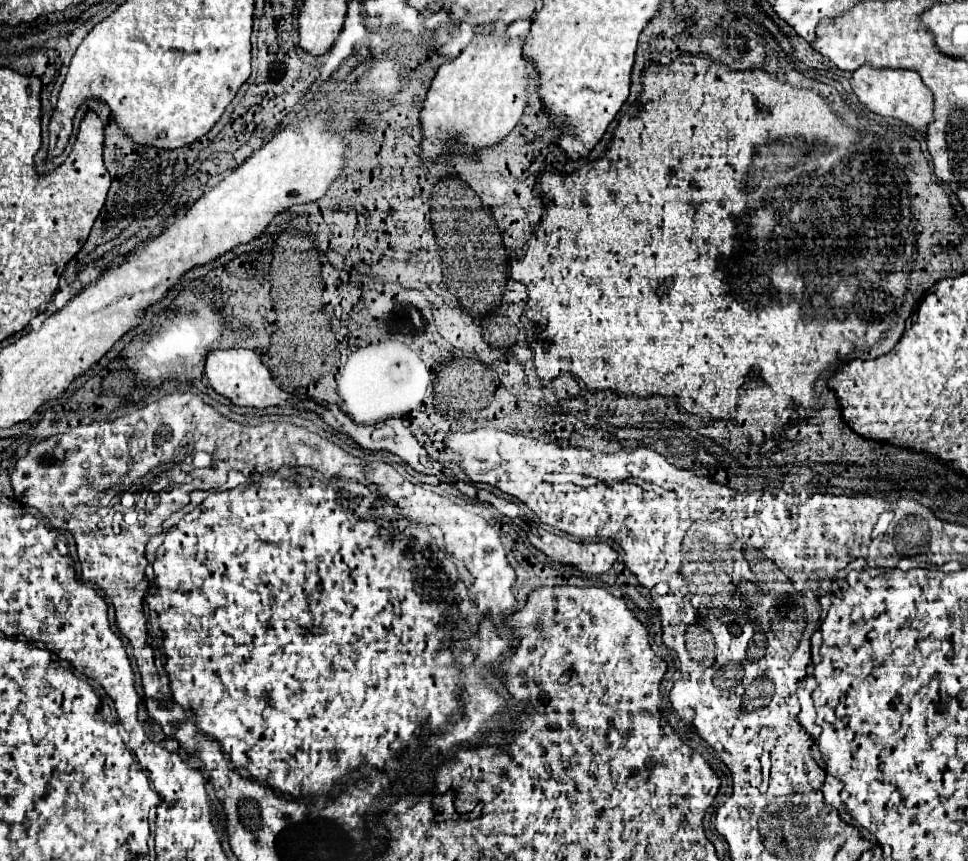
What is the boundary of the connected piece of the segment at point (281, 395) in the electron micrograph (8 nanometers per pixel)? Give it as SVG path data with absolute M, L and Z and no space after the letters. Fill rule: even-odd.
M217 350L217 352L211 352L207 356L205 376L217 394L225 396L231 404L241 406L241 408L265 410L269 406L285 406L289 400L289 394L273 384L269 370L263 366L263 362L259 360L259 356L253 350Z

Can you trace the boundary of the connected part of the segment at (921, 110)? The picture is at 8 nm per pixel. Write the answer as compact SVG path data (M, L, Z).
M871 64L859 66L851 76L851 88L861 104L871 112L899 118L915 130L927 134L927 126L933 122L933 94L923 86L923 80L913 70L891 70L891 68L873 68Z

